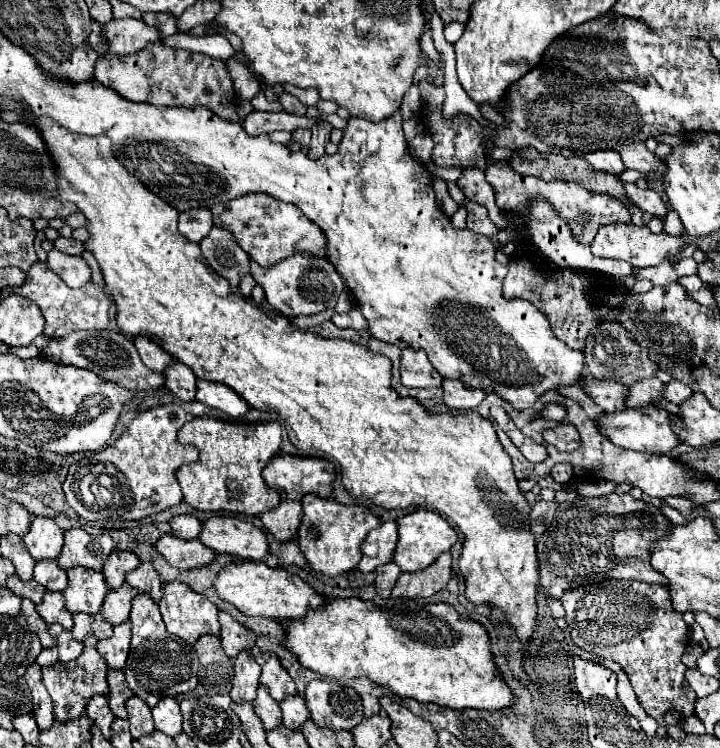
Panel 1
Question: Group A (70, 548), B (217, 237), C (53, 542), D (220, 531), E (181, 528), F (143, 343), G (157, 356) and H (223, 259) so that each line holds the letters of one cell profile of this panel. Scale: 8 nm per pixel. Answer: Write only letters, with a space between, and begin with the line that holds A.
A
B H
C
D
E
F G

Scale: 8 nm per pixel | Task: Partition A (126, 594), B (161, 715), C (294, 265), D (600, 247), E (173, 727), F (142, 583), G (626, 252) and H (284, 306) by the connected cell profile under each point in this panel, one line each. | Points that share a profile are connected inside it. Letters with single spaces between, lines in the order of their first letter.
A
B E
C H
D G
F

